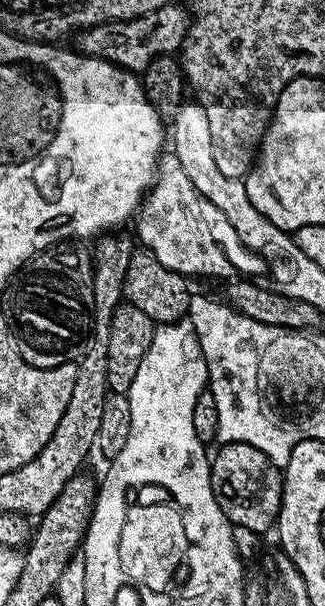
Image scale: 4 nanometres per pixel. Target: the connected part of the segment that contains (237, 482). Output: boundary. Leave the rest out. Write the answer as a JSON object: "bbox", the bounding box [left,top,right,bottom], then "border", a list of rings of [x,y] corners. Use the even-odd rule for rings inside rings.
{"bbox":[211,442,284,534],"border":[[[225,442],[221,450],[211,455],[212,491],[218,508],[233,527],[249,530],[252,534],[264,534],[277,525],[283,498],[284,476],[281,467],[276,466],[261,450],[241,442]]]}

